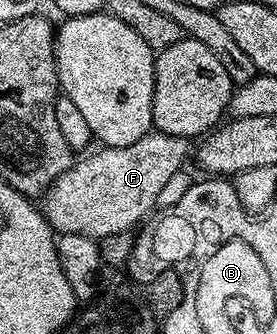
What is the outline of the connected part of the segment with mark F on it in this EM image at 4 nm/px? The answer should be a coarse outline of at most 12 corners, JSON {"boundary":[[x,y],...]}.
{"boundary":[[192,143],[99,148],[47,187],[56,235],[134,231]]}

